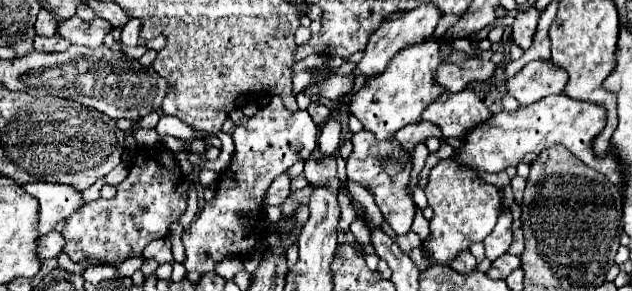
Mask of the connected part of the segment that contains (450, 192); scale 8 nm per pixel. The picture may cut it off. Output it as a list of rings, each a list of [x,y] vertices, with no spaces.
[[[440,161],[432,169],[424,193],[428,197],[428,205],[434,209],[434,217],[430,221],[432,235],[424,241],[424,247],[430,251],[432,259],[442,265],[454,261],[456,255],[468,249],[474,241],[482,241],[496,225],[502,211],[500,191],[494,185],[484,183],[474,171],[460,169],[452,161]]]

